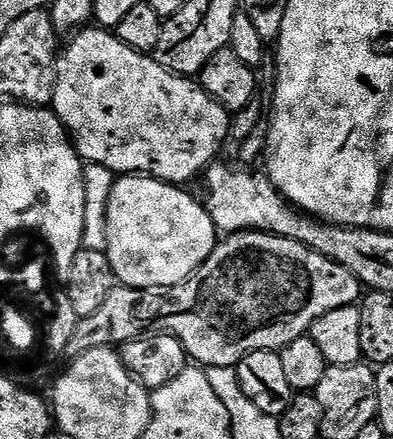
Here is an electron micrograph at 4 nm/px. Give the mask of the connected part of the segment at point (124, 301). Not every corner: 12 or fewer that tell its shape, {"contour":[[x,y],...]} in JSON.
{"contour":[[221,237],[184,284],[116,285],[63,357],[169,334],[236,368],[355,306],[354,272]]}

